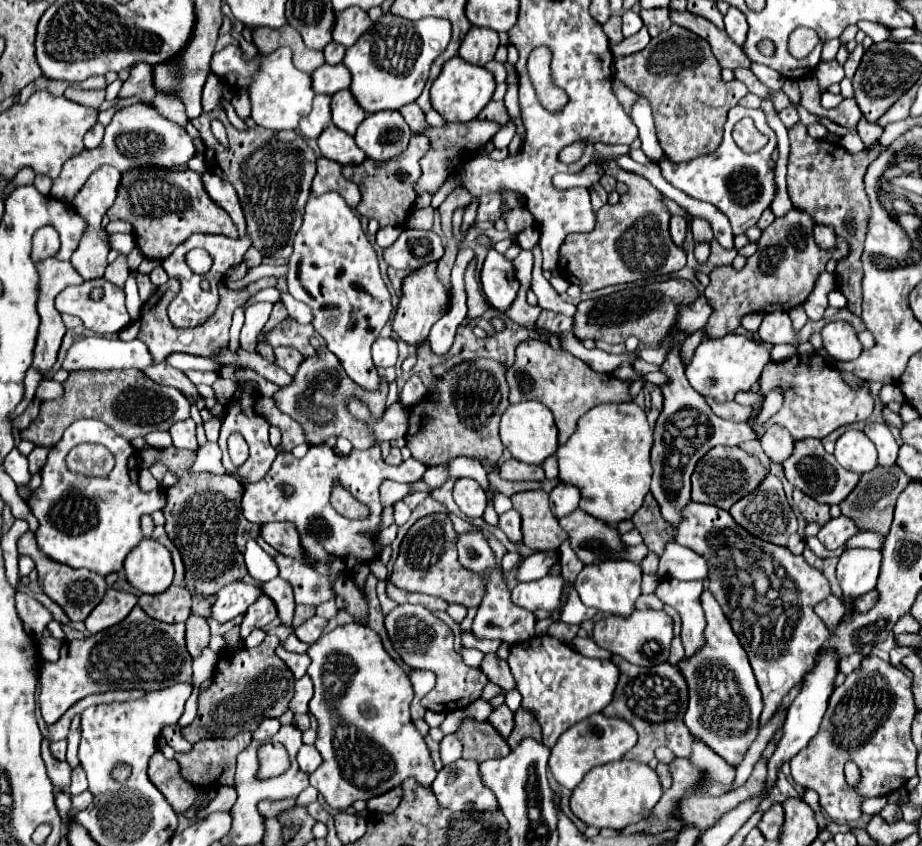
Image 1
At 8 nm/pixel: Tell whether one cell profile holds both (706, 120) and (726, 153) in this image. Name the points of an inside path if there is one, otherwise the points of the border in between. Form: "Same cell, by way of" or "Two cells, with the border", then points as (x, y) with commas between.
Two cells, with the border (665, 156), (679, 163), (715, 151), (723, 141), (727, 114), (732, 107), (738, 104)

